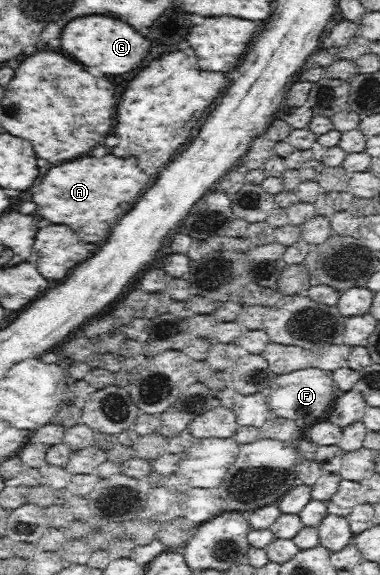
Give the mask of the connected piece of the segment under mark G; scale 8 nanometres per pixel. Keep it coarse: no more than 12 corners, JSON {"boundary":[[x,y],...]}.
{"boundary":[[106,16],[62,30],[62,50],[104,74],[132,72],[150,42]]}

